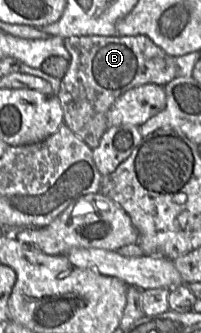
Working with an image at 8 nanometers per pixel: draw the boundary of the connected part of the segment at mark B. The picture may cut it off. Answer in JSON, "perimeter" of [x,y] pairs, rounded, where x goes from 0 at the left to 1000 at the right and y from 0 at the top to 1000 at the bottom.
{"perimeter":[[[716,105],[343,108],[318,114],[318,135],[348,162],[343,201],[303,234],[299,267],[279,288],[313,330],[318,372],[453,447],[493,435],[507,408],[537,390],[537,336],[592,288],[642,267],[716,252],[816,258],[886,231],[876,174],[821,159]]]}

